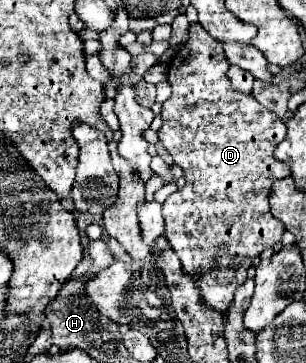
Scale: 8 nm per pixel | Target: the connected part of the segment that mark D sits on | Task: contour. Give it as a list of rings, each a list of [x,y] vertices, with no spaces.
[[[200,23],[190,25],[188,43],[176,51],[168,67],[172,97],[162,105],[164,125],[158,131],[162,145],[174,157],[176,165],[184,169],[186,177],[186,185],[164,201],[162,215],[166,219],[166,239],[176,251],[182,271],[194,277],[200,287],[202,283],[212,285],[210,293],[200,293],[200,301],[222,315],[228,313],[234,301],[234,291],[246,283],[246,271],[254,257],[276,245],[286,231],[282,221],[274,219],[268,209],[268,193],[274,181],[290,175],[290,167],[274,157],[276,145],[286,135],[286,125],[276,113],[262,107],[252,95],[236,93],[226,77],[228,67],[230,63],[226,57],[222,57],[222,45],[218,45],[218,41],[214,41],[200,27]]]

